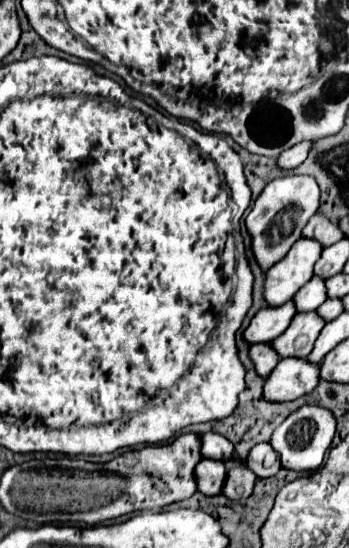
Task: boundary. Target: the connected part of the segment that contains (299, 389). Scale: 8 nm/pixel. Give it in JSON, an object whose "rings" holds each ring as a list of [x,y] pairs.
{"rings":[[[304,357],[280,359],[274,371],[266,377],[264,397],[268,401],[294,401],[310,393],[320,381],[320,363]]]}

